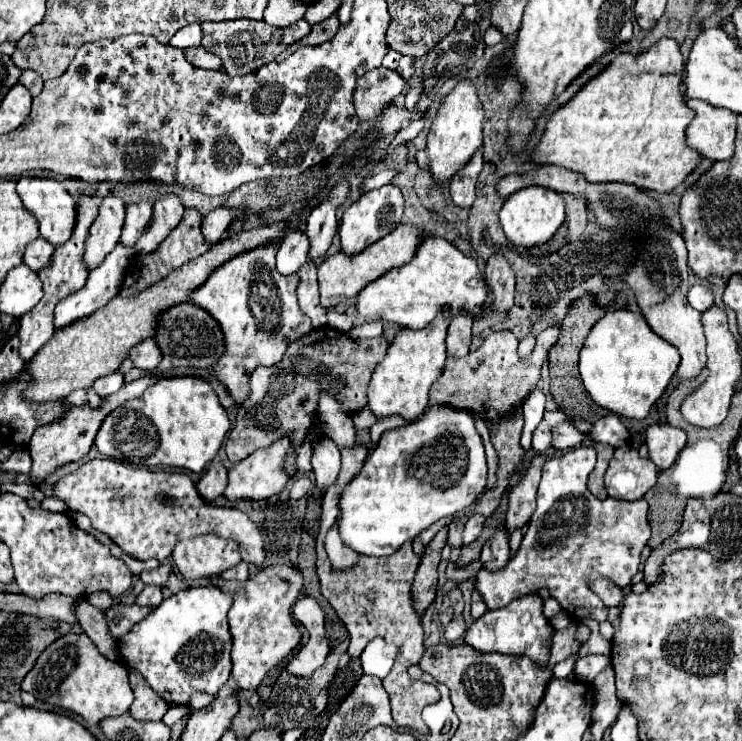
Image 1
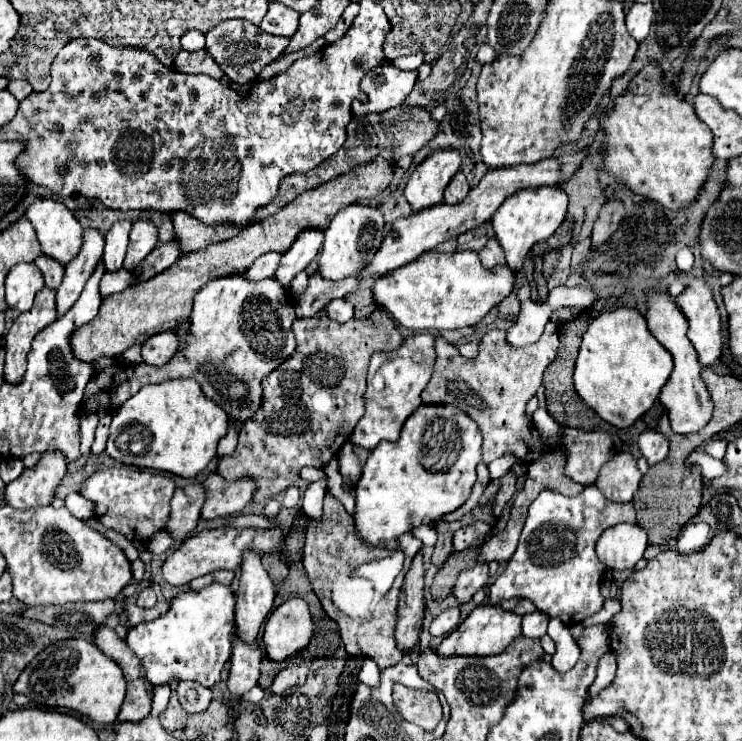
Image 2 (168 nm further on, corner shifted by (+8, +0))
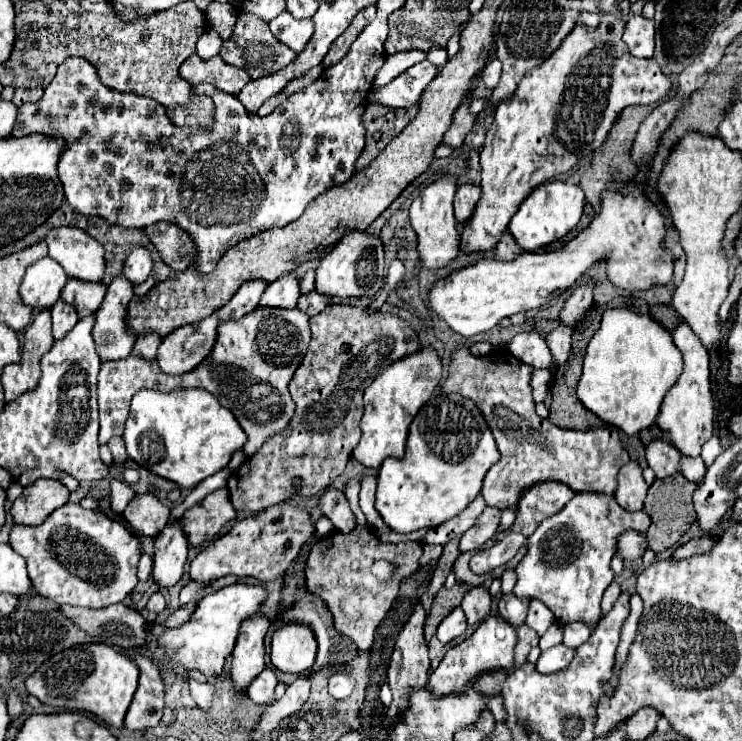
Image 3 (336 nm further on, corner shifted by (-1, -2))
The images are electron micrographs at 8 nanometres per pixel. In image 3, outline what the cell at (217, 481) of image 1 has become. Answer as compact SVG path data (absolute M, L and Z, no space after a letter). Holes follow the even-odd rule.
M170 522L154 544L152 578L160 588L172 588L184 572L188 554L188 540L176 522Z

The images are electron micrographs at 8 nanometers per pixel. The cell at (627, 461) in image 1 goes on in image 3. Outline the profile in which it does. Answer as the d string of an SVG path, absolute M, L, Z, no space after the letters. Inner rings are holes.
M628 462L618 472L618 490L614 494L616 502L630 512L642 510L648 484L642 478L642 468L636 462Z

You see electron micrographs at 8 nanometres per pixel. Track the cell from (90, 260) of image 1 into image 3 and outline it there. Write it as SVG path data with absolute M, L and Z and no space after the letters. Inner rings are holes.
M58 300L54 306L52 306L52 334L54 334L54 340L60 340L64 338L78 322L78 316L76 316L76 310L74 306Z

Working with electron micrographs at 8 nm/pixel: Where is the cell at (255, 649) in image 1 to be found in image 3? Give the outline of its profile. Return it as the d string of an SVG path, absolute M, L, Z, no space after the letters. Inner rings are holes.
M266 668L252 684L250 688L246 690L248 698L254 702L254 704L272 704L274 702L274 688L278 684L278 678L274 674L274 670Z

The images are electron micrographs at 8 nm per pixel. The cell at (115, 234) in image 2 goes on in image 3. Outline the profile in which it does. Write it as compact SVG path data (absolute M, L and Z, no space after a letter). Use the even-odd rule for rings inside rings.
M120 274L106 290L104 302L96 312L92 338L102 362L126 358L134 348L134 334L126 326L126 310L132 298L132 284Z

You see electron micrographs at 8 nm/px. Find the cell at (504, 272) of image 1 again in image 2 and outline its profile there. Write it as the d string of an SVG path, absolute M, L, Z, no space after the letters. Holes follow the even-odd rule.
M491 238L491 240L485 244L485 248L479 250L479 260L481 260L481 264L483 264L485 268L495 268L495 266L505 264L505 252L503 252L501 244Z

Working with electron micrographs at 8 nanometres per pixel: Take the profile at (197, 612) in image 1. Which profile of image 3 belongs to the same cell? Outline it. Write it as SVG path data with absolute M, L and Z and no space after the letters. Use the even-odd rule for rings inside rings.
M236 582L232 586L224 586L218 592L204 596L198 602L198 608L194 610L190 622L186 622L180 628L166 630L166 634L160 638L160 644L182 666L196 668L212 680L214 676L222 674L226 656L230 656L234 650L240 624L246 618L252 618L262 608L264 600L266 600L266 590L260 584Z

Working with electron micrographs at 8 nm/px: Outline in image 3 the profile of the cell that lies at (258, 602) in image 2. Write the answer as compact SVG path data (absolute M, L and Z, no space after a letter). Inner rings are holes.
M258 612L258 616L248 618L238 634L236 648L232 652L230 680L234 692L246 692L250 682L266 668L264 658L264 636L268 632L268 618Z

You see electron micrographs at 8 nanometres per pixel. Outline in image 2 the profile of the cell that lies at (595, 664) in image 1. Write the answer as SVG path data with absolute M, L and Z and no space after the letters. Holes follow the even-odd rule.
M551 618L548 623L547 634L555 640L557 644L557 652L553 654L553 668L557 672L567 672L571 670L579 656L581 656L581 648L573 642L571 634L569 634L569 628L565 624L561 624L561 620L557 618Z

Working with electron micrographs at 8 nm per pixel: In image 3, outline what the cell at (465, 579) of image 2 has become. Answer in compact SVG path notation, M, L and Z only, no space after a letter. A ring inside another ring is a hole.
M482 586L472 588L462 600L462 610L466 614L468 626L480 624L490 614L490 608L492 608L492 598Z

